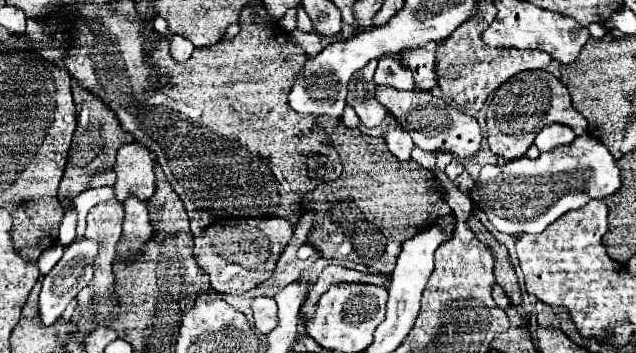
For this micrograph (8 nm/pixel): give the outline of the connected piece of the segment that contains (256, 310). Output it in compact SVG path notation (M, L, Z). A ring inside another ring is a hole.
M255 297L253 299L253 317L257 329L267 335L277 327L277 303L271 297Z

